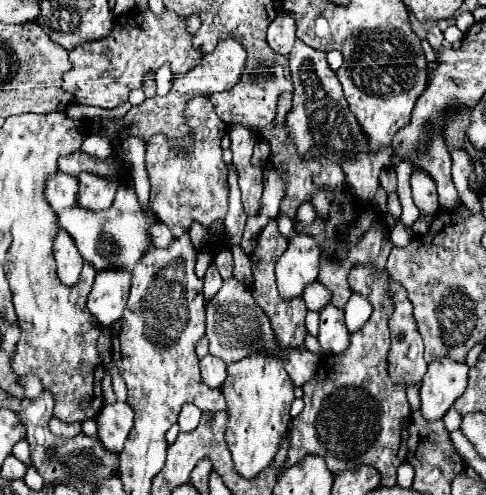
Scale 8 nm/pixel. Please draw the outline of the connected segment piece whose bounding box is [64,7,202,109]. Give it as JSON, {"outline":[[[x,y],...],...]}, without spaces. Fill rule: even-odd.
{"outline":[[[134,7],[118,17],[114,33],[110,33],[106,41],[82,43],[70,51],[72,69],[64,77],[64,89],[72,95],[74,103],[114,109],[128,101],[130,89],[142,87],[144,75],[156,71],[162,63],[170,63],[174,75],[196,67],[202,59],[202,53],[192,49],[192,35],[198,31],[198,25],[198,17],[182,21],[170,11],[166,11],[164,17],[156,17],[152,11],[140,13]]]}

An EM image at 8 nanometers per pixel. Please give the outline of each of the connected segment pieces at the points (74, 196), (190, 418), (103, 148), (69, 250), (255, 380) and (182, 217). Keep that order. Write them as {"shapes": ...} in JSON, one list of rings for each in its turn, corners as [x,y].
{"shapes":[[[[56,173],[46,183],[46,197],[50,201],[50,207],[56,213],[78,207],[78,191],[80,191],[78,179],[70,177],[66,173]]],[[[192,403],[182,405],[182,411],[178,415],[180,431],[194,431],[200,423],[200,415],[202,415],[202,411],[196,405],[192,405]]],[[[88,135],[82,143],[82,151],[92,155],[92,157],[98,157],[98,159],[106,159],[112,149],[110,149],[110,143],[106,137],[98,137],[98,135]]],[[[64,229],[58,231],[58,237],[54,241],[54,259],[58,265],[58,277],[64,285],[74,285],[80,279],[82,267],[84,267],[84,259],[74,243],[74,239],[70,237],[70,233],[66,233]]],[[[258,351],[238,363],[228,365],[228,377],[222,385],[222,393],[228,403],[226,411],[230,413],[226,443],[232,453],[234,467],[242,477],[252,479],[272,463],[280,439],[286,435],[290,405],[294,401],[294,383],[280,357]]],[[[194,97],[188,101],[186,111],[184,111],[186,125],[192,133],[192,149],[190,153],[182,153],[166,135],[158,133],[146,143],[146,169],[150,175],[150,205],[158,219],[168,225],[174,237],[180,237],[188,231],[188,227],[198,221],[204,227],[210,227],[216,219],[224,219],[228,211],[228,165],[222,161],[222,137],[224,137],[224,123],[216,115],[214,105],[210,103],[208,97]]]]}

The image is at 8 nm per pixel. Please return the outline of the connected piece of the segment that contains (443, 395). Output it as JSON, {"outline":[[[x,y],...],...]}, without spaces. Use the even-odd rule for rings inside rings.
{"outline":[[[448,357],[436,359],[428,365],[420,383],[420,411],[426,421],[436,421],[446,415],[454,401],[466,391],[468,371],[470,367],[466,363],[458,363]]]}

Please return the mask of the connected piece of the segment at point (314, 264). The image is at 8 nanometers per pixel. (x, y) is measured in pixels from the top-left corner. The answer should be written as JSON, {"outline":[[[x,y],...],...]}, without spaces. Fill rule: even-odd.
{"outline":[[[292,235],[288,249],[276,263],[276,283],[280,295],[290,301],[300,297],[304,287],[314,283],[320,273],[320,247],[310,235]]]}

